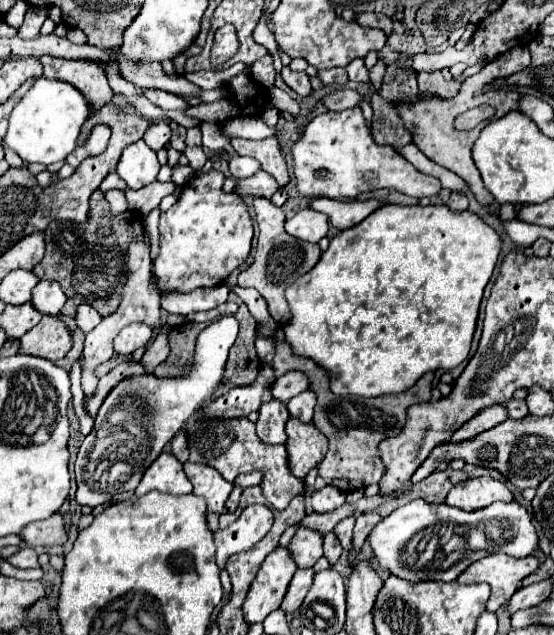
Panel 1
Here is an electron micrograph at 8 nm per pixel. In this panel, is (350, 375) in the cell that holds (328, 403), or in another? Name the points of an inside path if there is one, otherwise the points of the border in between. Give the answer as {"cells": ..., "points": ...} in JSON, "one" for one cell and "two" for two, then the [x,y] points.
{"cells":"two","points":[[312,361],[317,367],[325,370],[325,373],[329,376],[329,389],[335,395],[356,395],[357,397],[367,399],[385,395]]}

